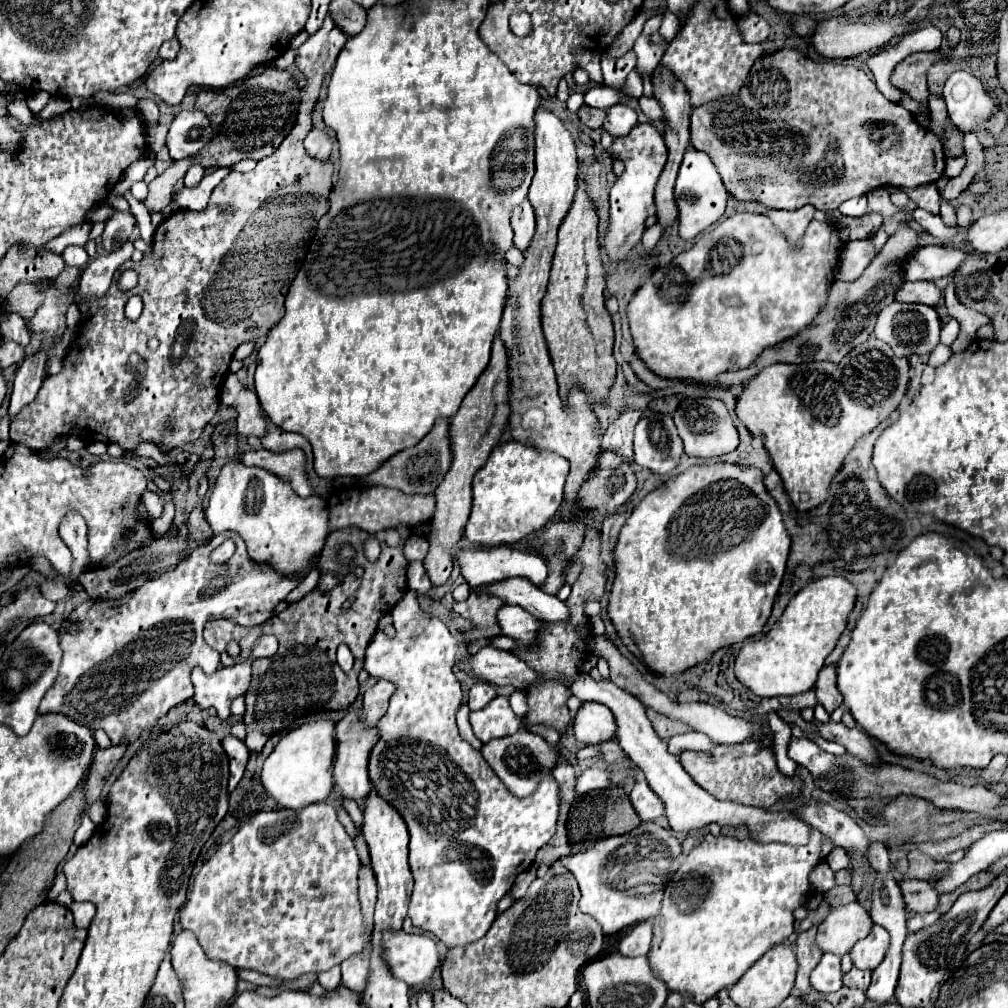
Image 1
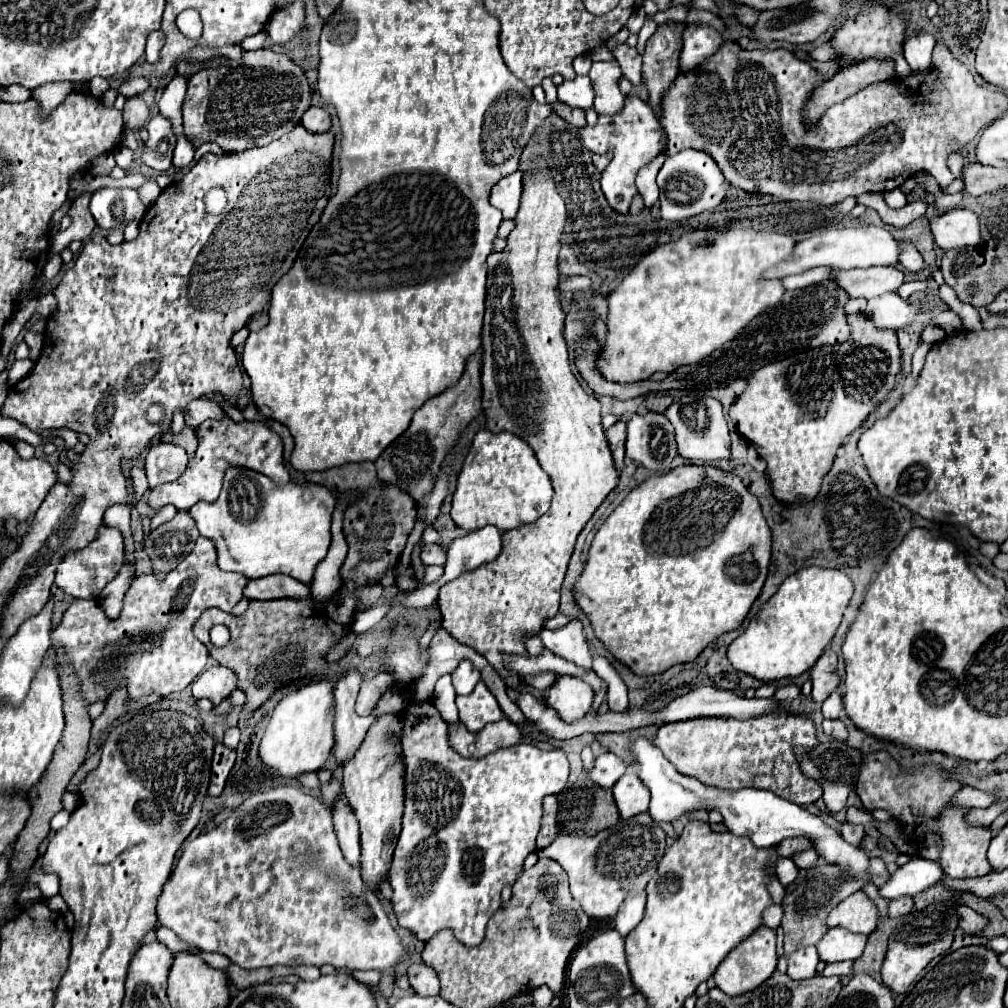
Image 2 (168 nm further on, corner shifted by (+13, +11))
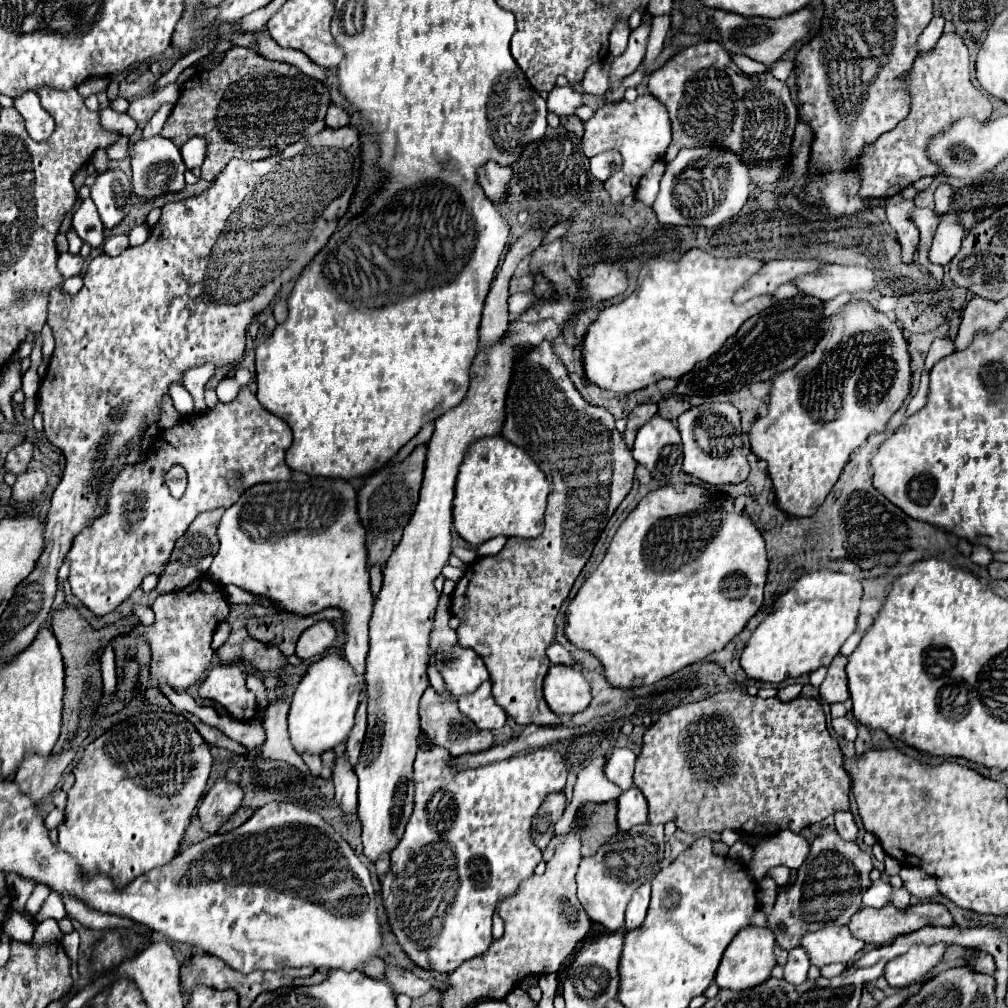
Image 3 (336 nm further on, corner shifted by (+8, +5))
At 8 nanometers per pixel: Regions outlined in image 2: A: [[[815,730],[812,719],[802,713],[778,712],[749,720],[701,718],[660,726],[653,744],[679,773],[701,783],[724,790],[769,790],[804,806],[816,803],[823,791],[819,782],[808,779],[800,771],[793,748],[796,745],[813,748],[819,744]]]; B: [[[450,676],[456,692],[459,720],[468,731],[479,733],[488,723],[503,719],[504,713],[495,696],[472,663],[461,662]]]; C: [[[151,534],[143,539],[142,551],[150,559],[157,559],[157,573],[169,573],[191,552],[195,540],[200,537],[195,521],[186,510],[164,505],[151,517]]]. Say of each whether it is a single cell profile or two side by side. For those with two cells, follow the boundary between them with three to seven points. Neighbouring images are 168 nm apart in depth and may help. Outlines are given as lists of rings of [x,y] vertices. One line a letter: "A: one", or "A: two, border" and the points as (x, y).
A: one
B: two, border (480, 679), (469, 693), (456, 696)
C: two, border (179, 511), (169, 520), (152, 529)

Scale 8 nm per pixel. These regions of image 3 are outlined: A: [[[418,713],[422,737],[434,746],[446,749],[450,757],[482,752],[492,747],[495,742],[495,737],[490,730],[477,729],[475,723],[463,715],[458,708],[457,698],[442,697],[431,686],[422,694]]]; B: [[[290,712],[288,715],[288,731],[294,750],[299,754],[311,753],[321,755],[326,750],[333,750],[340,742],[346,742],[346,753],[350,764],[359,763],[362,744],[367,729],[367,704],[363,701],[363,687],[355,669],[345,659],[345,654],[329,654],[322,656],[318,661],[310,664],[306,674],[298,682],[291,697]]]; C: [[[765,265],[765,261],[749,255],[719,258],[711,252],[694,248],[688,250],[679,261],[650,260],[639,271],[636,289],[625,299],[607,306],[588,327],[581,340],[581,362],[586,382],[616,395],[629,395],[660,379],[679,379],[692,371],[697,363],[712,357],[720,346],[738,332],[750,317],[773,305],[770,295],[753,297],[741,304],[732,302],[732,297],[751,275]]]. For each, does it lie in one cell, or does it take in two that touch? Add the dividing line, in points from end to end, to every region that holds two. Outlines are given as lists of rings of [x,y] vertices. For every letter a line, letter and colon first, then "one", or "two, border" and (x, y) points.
A: one
B: two, border (362, 700), (356, 708), (354, 723), (346, 736), (346, 740)
C: one

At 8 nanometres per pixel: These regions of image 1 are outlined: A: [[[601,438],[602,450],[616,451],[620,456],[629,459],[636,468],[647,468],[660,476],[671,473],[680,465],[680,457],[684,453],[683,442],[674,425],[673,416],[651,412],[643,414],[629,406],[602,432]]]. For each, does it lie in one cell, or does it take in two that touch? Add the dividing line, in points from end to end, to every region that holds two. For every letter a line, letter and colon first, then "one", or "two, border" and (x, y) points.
A: two, border (644, 414), (634, 426), (632, 461)

